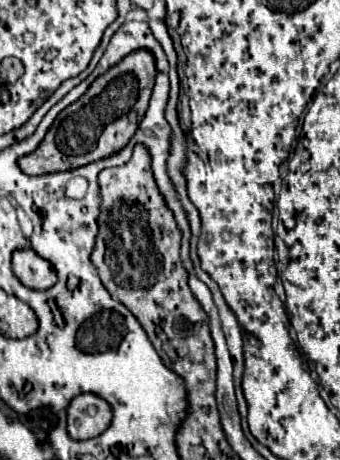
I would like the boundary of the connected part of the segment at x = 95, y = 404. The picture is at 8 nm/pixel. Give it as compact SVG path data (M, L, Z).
M82 393L68 407L68 433L72 439L92 439L112 423L112 407L94 393Z

